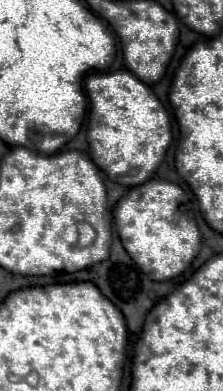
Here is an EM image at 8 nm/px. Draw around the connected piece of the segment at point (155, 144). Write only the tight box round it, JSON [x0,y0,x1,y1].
[85,71,173,187]

